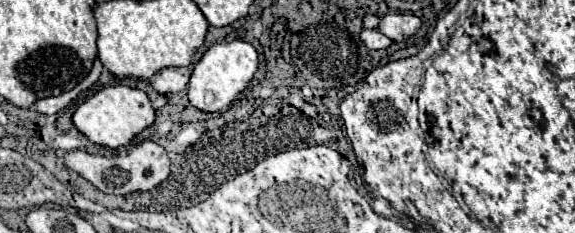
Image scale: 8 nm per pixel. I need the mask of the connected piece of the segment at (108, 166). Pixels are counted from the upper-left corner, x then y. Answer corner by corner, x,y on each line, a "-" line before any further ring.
151,139
135,145
125,155
113,155
113,157
91,155
87,151
69,151
65,155
65,165
69,169
77,171
87,181
91,181
99,191
113,193
113,195
127,195
127,193
135,193
135,191
151,191
153,187
163,183
171,173
171,169
169,169
171,159
169,159
167,151

